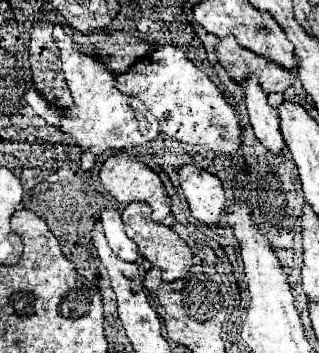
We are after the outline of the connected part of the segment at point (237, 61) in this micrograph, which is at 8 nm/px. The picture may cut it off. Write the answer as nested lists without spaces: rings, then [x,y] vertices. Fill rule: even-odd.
[[[234,36],[222,38],[216,46],[218,62],[226,68],[228,76],[234,82],[242,82],[244,78],[256,76],[264,92],[284,92],[296,82],[296,70],[288,70],[268,58],[254,54],[252,50],[238,44]]]

